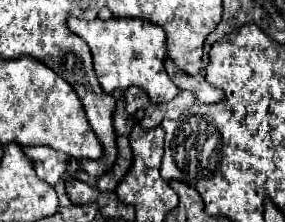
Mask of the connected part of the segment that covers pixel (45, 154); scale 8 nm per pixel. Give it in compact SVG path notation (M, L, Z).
M30 146L30 148L24 148L24 152L30 158L30 162L34 164L38 178L42 178L44 182L48 182L52 186L56 186L56 182L62 176L74 174L80 168L80 166L76 166L76 160L74 160L74 168L68 168L72 158L50 146Z

